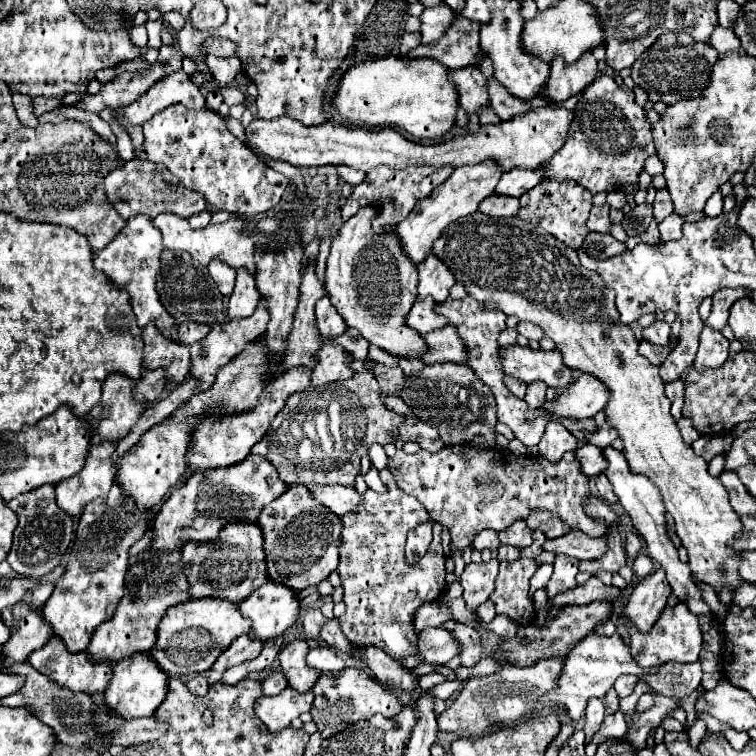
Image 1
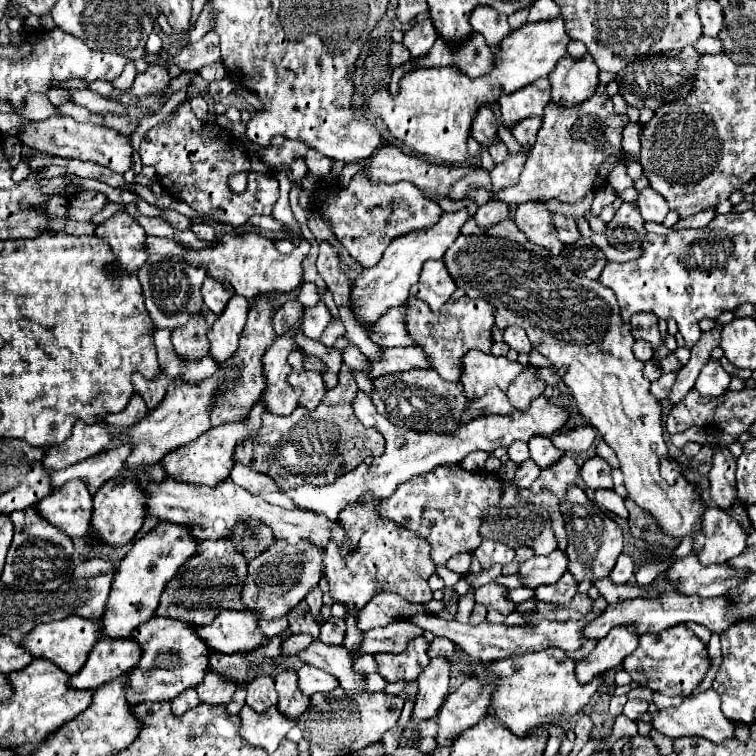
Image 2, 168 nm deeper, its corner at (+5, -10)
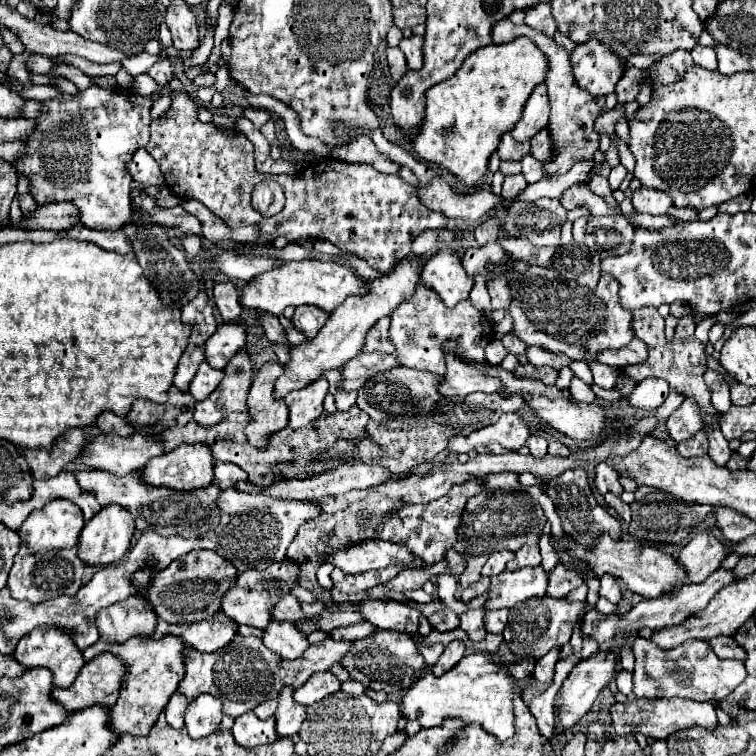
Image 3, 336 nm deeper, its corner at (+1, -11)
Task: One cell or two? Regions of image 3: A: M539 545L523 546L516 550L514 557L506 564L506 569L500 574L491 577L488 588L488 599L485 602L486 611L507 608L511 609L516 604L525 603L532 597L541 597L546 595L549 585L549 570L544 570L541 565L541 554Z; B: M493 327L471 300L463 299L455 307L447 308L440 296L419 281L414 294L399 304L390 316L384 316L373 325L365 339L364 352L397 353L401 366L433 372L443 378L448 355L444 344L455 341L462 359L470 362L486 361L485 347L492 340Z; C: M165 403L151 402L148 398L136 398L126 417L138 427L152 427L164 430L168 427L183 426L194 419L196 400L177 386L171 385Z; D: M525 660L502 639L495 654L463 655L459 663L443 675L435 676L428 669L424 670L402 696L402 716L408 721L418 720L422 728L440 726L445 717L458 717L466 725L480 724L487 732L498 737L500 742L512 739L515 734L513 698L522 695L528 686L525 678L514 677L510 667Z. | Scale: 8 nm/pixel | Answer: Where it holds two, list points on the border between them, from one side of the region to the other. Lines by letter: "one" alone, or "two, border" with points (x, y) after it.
A: two, border (540, 565), (525, 566), (514, 570), (506, 569)
B: two, border (390, 316), (387, 336), (394, 344), (396, 352)
C: one
D: one

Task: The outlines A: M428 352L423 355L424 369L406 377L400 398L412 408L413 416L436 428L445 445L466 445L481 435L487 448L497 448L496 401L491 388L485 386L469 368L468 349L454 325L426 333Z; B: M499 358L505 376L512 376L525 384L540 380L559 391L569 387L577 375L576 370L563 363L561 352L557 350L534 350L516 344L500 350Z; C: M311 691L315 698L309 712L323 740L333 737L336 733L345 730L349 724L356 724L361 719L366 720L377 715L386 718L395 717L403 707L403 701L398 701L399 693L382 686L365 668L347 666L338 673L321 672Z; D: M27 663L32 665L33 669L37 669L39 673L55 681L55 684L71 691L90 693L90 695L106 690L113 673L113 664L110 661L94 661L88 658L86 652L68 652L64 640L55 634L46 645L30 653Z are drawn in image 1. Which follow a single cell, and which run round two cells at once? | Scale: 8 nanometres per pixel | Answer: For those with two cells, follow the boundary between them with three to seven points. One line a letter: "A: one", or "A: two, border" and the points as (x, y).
A: two, border (466, 364), (437, 361), (425, 365)
B: one
C: one
D: one

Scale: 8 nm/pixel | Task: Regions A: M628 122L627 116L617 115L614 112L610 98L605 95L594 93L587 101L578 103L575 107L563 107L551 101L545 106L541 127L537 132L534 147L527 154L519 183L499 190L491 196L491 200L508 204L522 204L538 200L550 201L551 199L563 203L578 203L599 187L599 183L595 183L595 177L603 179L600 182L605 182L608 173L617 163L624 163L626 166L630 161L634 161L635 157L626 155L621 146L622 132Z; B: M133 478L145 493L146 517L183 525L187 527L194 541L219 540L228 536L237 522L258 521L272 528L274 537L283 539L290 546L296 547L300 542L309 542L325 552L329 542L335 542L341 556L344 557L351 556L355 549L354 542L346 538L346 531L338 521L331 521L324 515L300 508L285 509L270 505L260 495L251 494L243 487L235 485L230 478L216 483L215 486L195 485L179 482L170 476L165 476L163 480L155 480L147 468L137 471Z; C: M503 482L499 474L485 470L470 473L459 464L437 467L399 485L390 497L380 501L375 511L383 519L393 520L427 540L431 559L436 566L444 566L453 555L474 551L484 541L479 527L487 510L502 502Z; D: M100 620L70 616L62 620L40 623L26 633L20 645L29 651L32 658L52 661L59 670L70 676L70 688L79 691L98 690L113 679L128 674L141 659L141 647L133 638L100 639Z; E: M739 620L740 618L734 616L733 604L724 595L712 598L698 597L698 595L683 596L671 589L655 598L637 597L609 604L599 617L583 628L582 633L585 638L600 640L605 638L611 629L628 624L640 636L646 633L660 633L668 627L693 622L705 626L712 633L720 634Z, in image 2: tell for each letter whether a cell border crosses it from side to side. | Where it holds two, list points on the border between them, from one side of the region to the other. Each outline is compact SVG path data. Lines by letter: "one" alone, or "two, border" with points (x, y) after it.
A: one
B: one
C: one
D: two, border (100, 639), (90, 649), (82, 666), (70, 676)
E: one

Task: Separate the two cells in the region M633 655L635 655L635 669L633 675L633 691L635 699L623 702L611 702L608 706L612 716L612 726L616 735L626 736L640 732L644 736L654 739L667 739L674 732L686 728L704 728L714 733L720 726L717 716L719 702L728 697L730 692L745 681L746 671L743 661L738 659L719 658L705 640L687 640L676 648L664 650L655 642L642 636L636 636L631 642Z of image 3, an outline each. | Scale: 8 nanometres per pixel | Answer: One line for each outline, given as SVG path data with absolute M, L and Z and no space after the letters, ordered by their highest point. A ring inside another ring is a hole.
M636 636L631 646L635 655L632 693L637 698L679 697L697 702L714 701L719 704L745 681L746 671L743 661L719 658L705 640L687 640L676 648L664 650L652 640Z
M679 697L673 698L635 698L623 702L611 702L608 706L612 716L612 726L616 735L626 736L640 732L644 736L652 736L654 739L667 739L674 732L686 728L704 728L714 733L720 726L717 716L718 703L714 701L697 702Z

